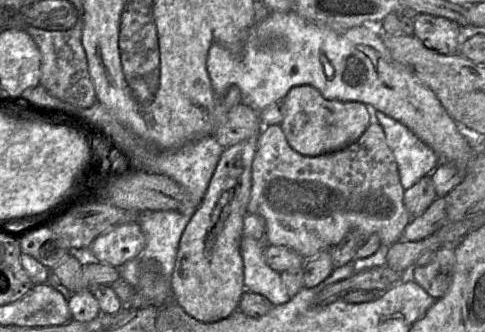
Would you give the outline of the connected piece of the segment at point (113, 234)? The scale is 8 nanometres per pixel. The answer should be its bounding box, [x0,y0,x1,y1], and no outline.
[89,221,146,268]

